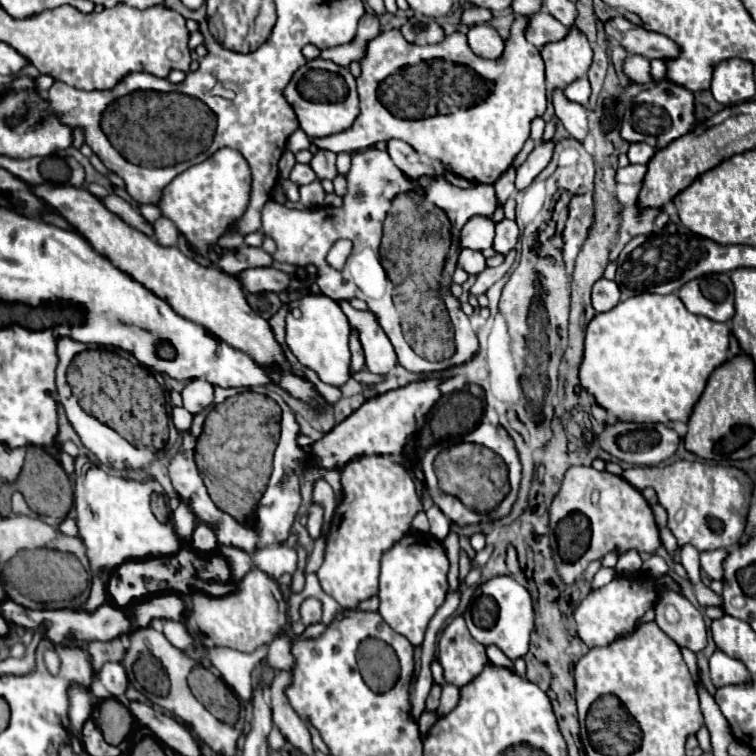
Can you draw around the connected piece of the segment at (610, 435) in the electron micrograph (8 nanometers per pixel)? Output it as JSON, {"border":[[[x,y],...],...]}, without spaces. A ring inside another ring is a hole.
{"border":[[[614,419],[604,425],[604,429],[596,437],[596,441],[598,441],[598,447],[604,449],[606,453],[610,453],[612,457],[626,461],[630,465],[646,467],[646,465],[658,465],[658,463],[666,461],[668,457],[672,457],[680,443],[680,437],[674,429],[666,427],[664,423],[626,423],[626,421]]]}

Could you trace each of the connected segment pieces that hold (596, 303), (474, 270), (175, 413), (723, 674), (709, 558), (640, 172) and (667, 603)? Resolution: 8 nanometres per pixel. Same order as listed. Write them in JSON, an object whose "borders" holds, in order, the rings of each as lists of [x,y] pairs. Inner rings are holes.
{"borders":[[[[598,279],[594,289],[592,289],[592,307],[598,313],[610,311],[616,303],[620,301],[620,289],[614,281],[608,279]]],[[[462,249],[458,257],[458,265],[468,273],[468,275],[478,275],[486,269],[486,257],[480,251],[470,251]]],[[[173,407],[170,417],[172,417],[172,421],[174,421],[174,425],[176,425],[178,431],[188,431],[188,429],[190,429],[192,415],[190,415],[190,411],[186,411],[184,407]]],[[[714,651],[710,657],[710,677],[716,689],[726,685],[742,685],[750,681],[750,673],[742,661],[728,657],[722,651]]],[[[716,549],[716,551],[704,551],[700,555],[700,565],[702,569],[712,577],[712,579],[722,579],[722,561],[728,555],[726,549]]],[[[628,165],[628,167],[616,171],[616,183],[640,185],[642,179],[646,177],[646,171],[648,171],[648,165]]],[[[662,591],[656,601],[656,625],[680,647],[694,653],[706,647],[706,625],[702,613],[680,593]]]]}

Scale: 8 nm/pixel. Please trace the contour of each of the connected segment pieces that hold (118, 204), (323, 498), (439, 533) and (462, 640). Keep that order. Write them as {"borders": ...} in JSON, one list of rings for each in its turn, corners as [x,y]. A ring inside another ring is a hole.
{"borders":[[[[108,195],[108,197],[102,199],[102,203],[104,203],[112,213],[116,213],[118,217],[122,217],[130,227],[142,231],[142,233],[148,235],[148,237],[154,237],[154,227],[152,227],[130,203],[126,203],[122,197],[118,197],[118,195]]],[[[318,479],[318,483],[314,485],[314,503],[320,503],[324,507],[324,521],[328,523],[334,515],[336,501],[334,501],[334,493],[332,493],[330,483],[326,483],[324,479]]],[[[432,505],[428,511],[428,521],[430,521],[430,533],[438,539],[438,541],[444,541],[446,535],[450,533],[450,521],[446,519],[446,515],[438,509],[436,505]]],[[[454,617],[444,629],[438,641],[438,661],[444,667],[444,679],[456,687],[472,681],[488,661],[484,645],[468,633],[464,617]]]]}

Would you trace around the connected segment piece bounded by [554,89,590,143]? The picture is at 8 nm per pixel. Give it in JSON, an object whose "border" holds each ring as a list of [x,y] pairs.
{"border":[[[554,91],[554,109],[556,109],[556,117],[562,121],[562,125],[566,127],[566,131],[578,139],[580,143],[584,143],[586,135],[588,135],[588,109],[584,109],[578,103],[568,101],[562,91]]]}

